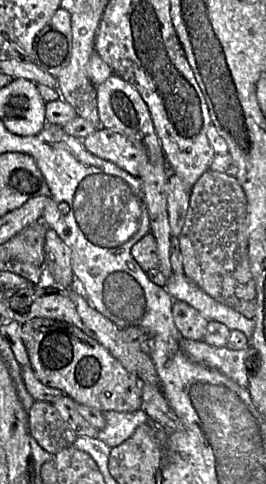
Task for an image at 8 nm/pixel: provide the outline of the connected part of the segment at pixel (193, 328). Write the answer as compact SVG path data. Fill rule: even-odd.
M173 301L172 316L183 338L191 340L204 338L209 321L197 309L183 301Z

